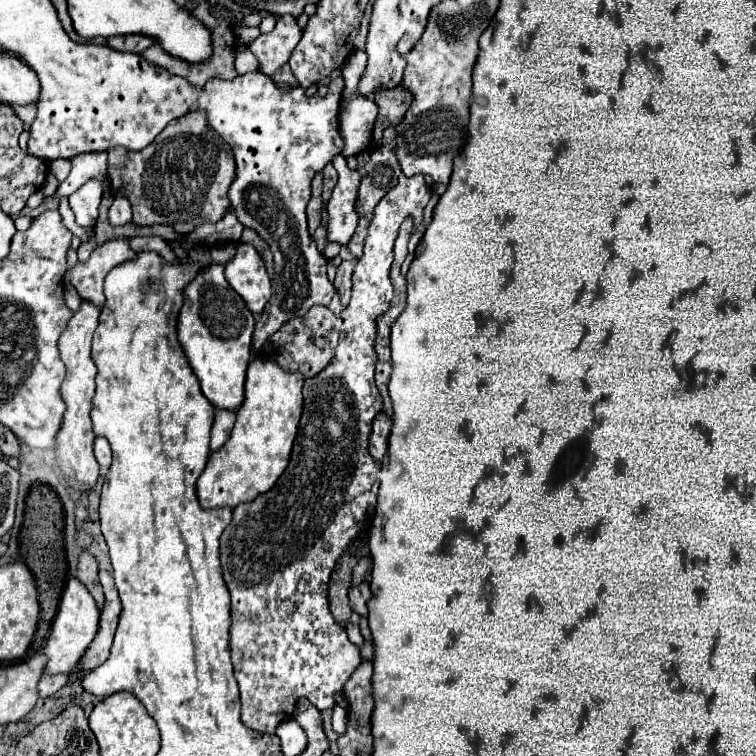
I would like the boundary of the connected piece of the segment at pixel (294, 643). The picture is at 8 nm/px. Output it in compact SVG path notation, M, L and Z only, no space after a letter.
M400 175L398 185L392 187L376 205L374 219L370 223L370 233L364 245L364 255L358 259L358 265L352 275L354 285L350 303L336 319L336 325L340 325L340 343L336 347L334 359L318 375L304 381L304 411L298 427L298 437L292 449L294 457L268 493L258 495L252 503L244 503L234 509L232 523L220 537L220 561L224 581L232 597L230 647L234 675L240 685L242 723L260 733L272 735L276 731L276 725L280 725L280 721L292 715L296 701L302 697L310 699L310 703L320 711L330 709L334 705L334 695L342 691L344 683L362 663L360 649L348 641L344 627L340 627L330 615L328 581L338 557L346 553L350 543L362 533L372 501L370 475L376 469L376 461L368 455L368 439L372 431L372 421L382 411L380 391L374 383L374 337L376 319L388 309L394 293L388 277L394 239L400 229L400 223L408 215L416 221L416 225L422 221L422 211L428 199L430 189L424 183L424 175Z

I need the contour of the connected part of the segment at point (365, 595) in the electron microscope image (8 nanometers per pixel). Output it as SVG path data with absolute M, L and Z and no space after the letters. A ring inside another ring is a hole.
M364 581L362 585L352 587L350 593L348 593L348 597L350 597L350 607L352 607L352 611L356 611L360 617L366 617L366 615L368 615L366 603L368 603L368 599L372 597L370 585Z

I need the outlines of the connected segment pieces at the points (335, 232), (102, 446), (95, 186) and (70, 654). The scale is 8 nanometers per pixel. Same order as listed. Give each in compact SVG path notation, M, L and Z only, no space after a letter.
M336 155L332 165L338 171L338 183L332 189L332 197L326 205L326 211L328 211L328 235L326 235L326 239L336 241L340 245L346 245L350 241L350 237L354 235L354 229L358 225L356 197L358 197L360 173L348 169L346 159L342 155Z
M96 437L94 453L96 453L96 459L98 459L100 467L108 469L110 463L112 463L112 451L110 451L110 445L108 445L108 441L104 437Z
M90 179L76 193L70 195L70 209L74 211L76 223L80 227L88 229L94 227L98 219L98 205L102 199L102 191L104 191L104 181Z
M70 577L66 581L66 589L62 593L58 613L54 617L50 637L42 647L42 653L50 657L46 665L46 673L66 673L68 669L72 669L72 665L76 665L76 661L80 661L80 657L84 655L84 649L92 643L98 631L98 623L100 623L100 609L96 607L96 601L92 599L90 591L80 583L80 579Z

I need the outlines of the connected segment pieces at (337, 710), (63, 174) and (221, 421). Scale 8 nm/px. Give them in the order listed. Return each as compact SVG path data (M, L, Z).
M336 705L336 707L334 707L334 715L332 715L334 731L340 733L340 735L344 735L344 733L346 733L346 723L348 723L348 713L346 713L340 705Z
M56 159L56 161L52 161L52 163L50 163L50 169L52 169L52 173L56 175L56 179L58 179L58 181L64 181L64 179L68 177L68 173L70 173L70 161Z
M224 409L216 411L216 421L212 427L212 441L210 441L212 451L218 451L228 441L230 431L234 427L234 417L236 417L234 411L224 411Z

